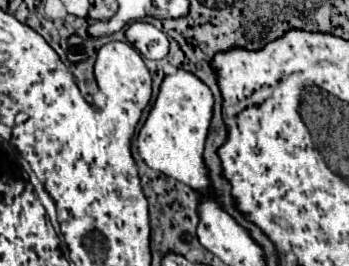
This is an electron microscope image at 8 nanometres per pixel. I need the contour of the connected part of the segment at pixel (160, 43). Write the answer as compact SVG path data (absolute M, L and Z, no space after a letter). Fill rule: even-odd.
M134 21L126 27L128 43L136 45L140 55L148 59L162 59L168 55L168 39L166 35L146 21Z

